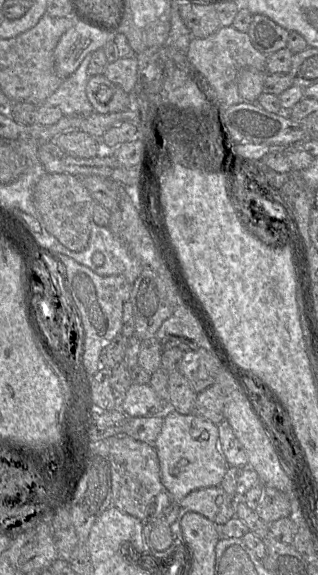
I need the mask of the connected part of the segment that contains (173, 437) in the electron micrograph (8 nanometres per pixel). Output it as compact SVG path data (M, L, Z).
M166 410L161 431L153 446L158 458L161 483L176 500L198 489L220 486L229 467L219 448L217 425L194 414L183 415Z

